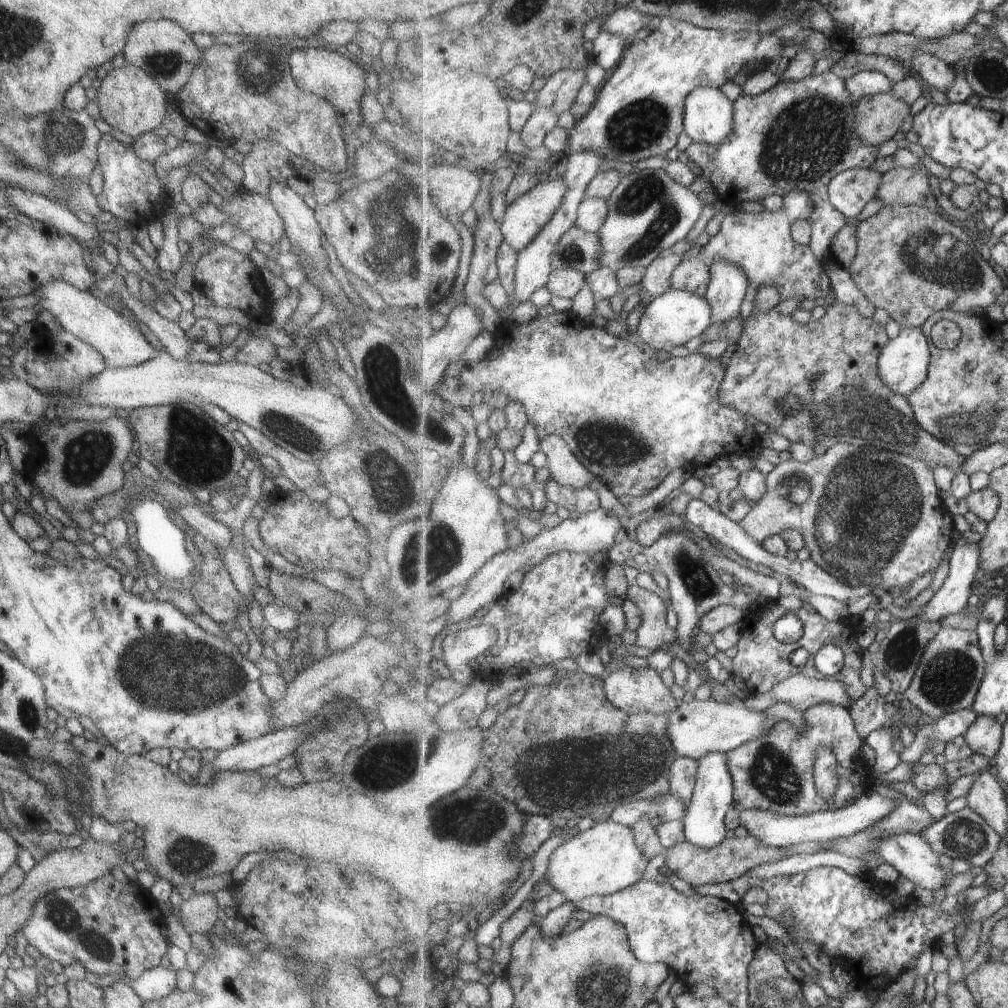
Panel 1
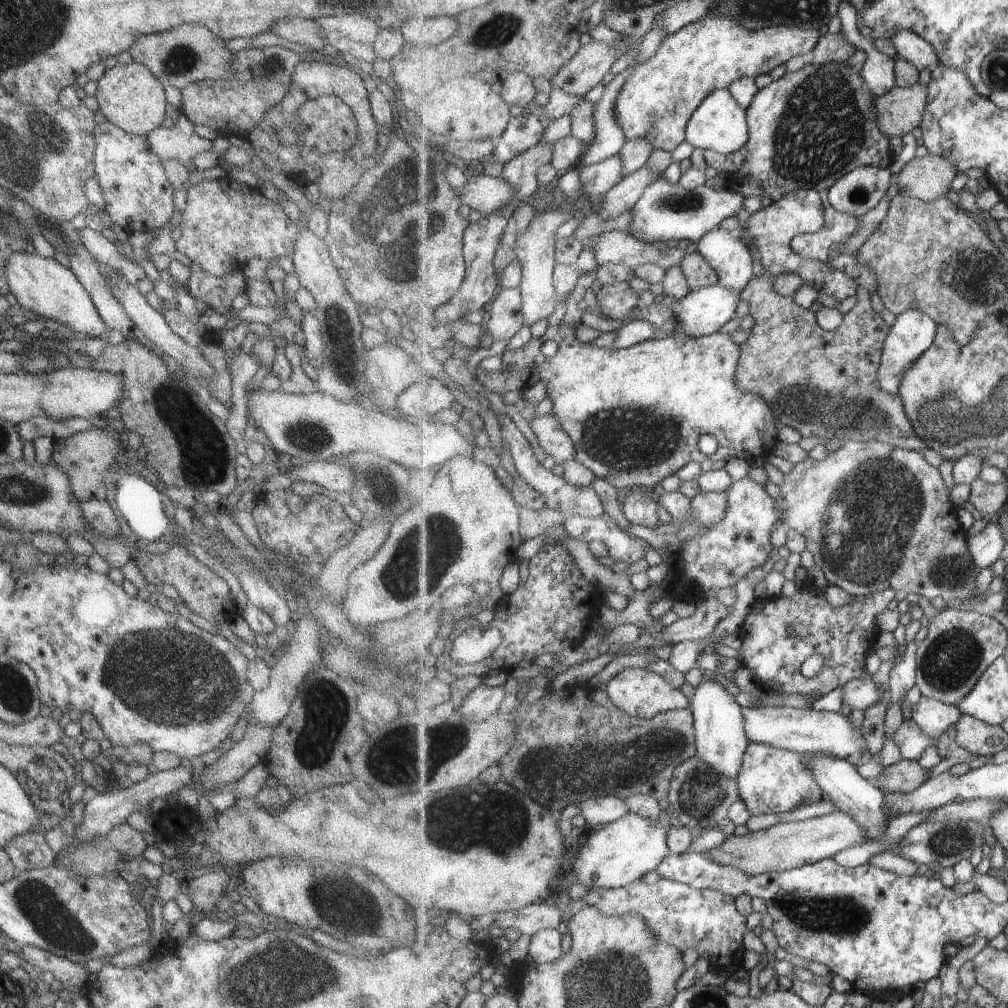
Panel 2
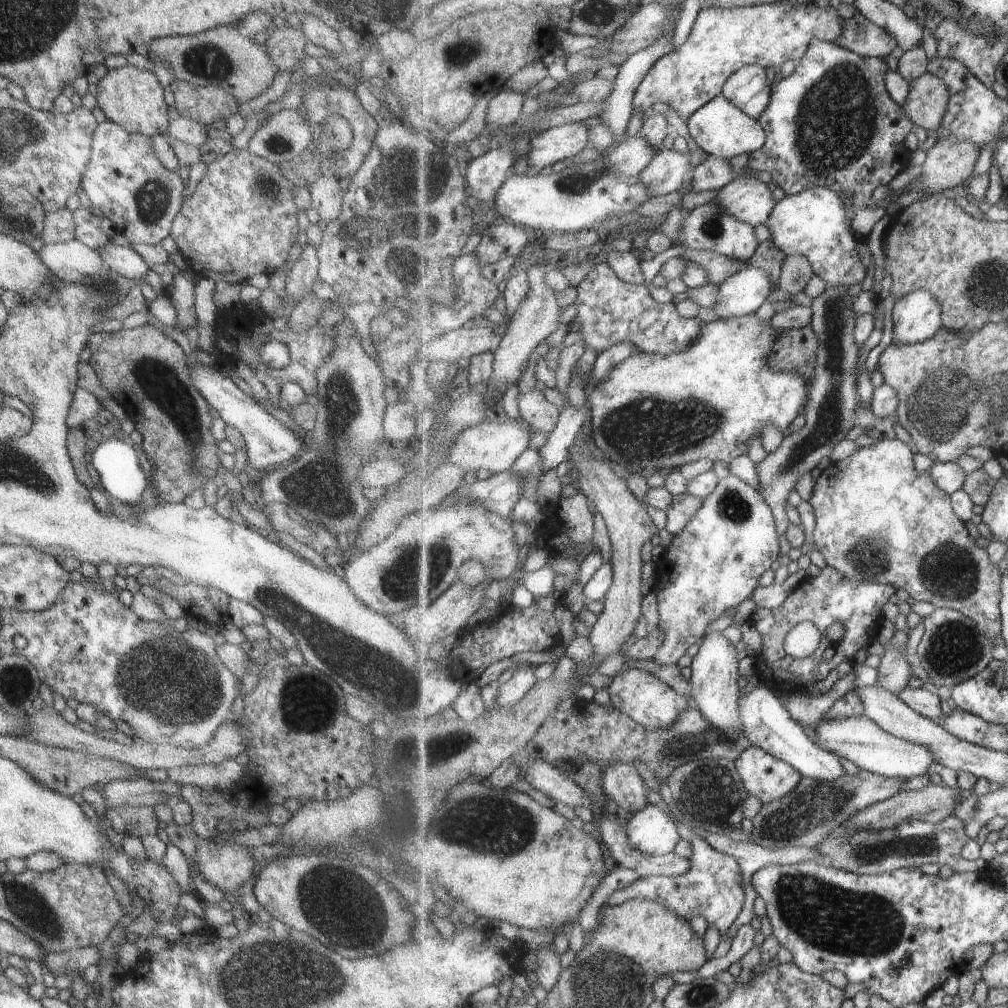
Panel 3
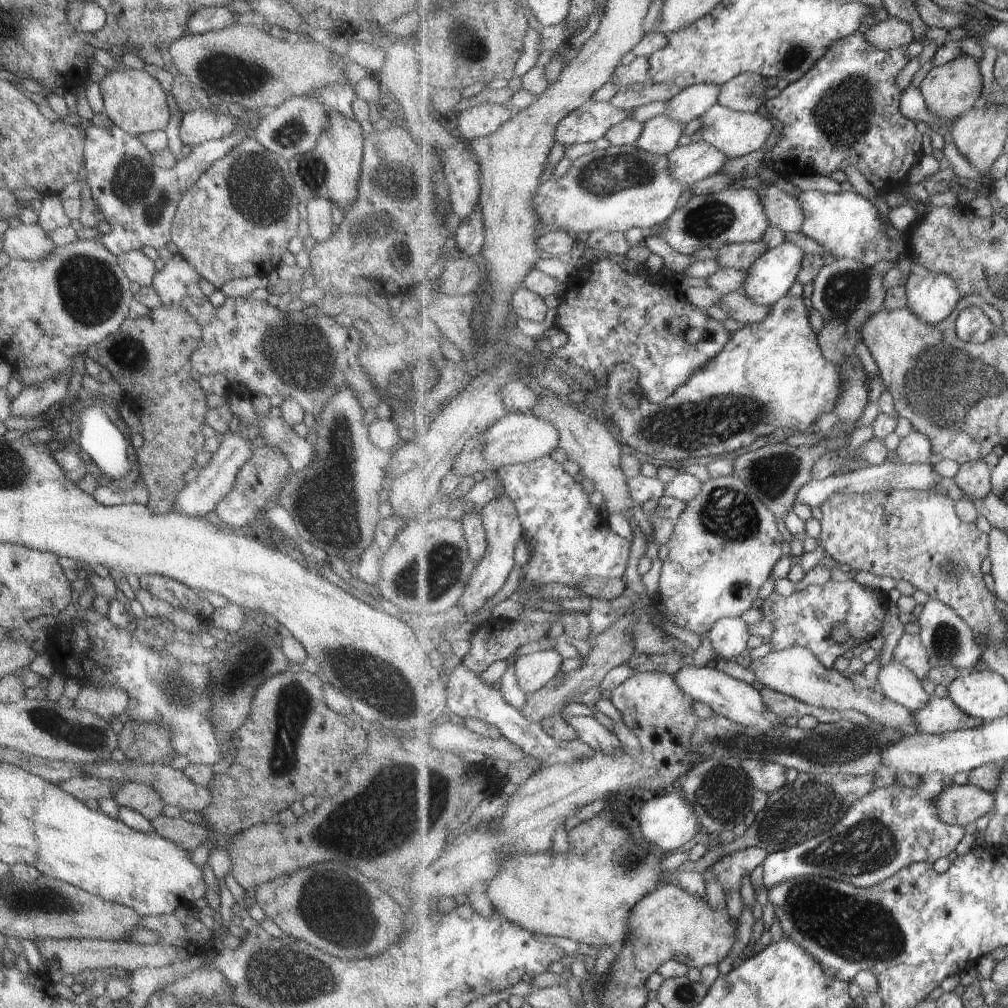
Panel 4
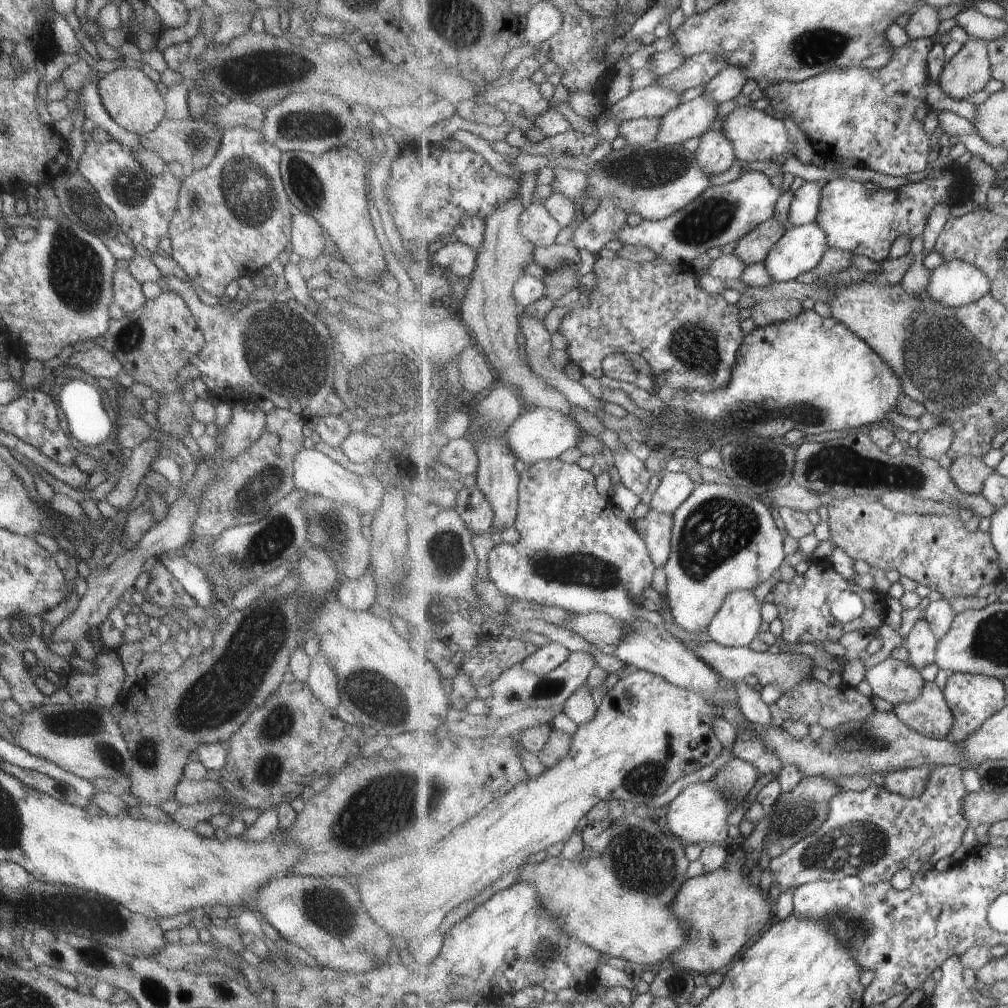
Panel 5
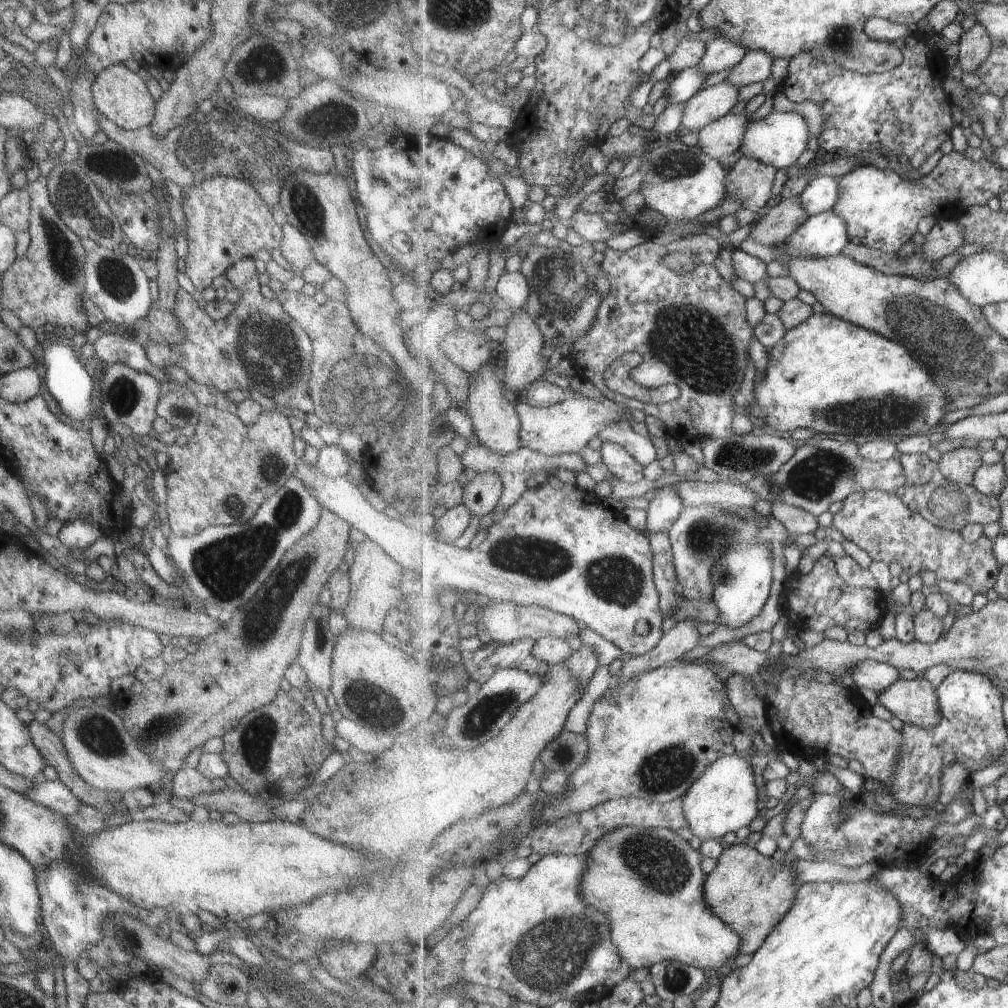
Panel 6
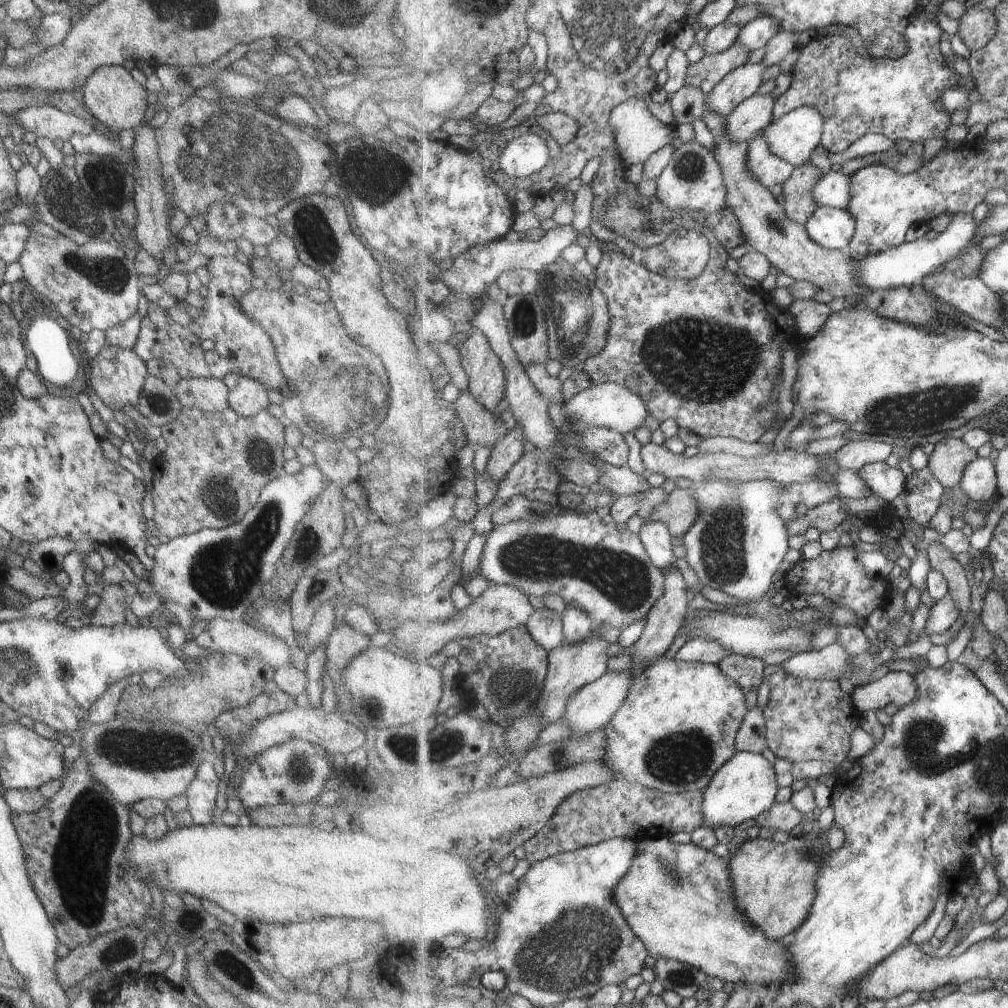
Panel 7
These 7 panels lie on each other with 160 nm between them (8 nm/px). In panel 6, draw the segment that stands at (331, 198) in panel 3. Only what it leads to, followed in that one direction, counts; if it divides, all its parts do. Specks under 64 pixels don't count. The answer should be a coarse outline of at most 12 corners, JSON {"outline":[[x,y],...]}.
{"outline":[[287,221],[277,246],[287,269],[299,274],[313,262],[308,242]]}

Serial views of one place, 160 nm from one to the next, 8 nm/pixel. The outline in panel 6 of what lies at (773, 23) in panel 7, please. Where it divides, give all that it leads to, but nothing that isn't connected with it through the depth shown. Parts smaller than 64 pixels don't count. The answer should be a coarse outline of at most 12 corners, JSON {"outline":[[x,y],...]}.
{"outline":[[712,38],[698,67],[707,74],[732,69],[749,52]]}

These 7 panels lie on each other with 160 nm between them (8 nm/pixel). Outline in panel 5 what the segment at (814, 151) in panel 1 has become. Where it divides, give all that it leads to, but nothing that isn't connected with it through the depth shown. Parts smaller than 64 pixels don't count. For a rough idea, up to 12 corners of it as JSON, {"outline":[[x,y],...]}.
{"outline":[[935,40],[881,69],[765,89],[813,150],[893,177],[930,168]]}

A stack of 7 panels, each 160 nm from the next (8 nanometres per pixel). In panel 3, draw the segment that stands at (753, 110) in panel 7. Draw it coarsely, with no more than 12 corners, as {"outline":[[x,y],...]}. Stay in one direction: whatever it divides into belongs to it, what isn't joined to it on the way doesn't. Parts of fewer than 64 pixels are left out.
{"outline":[[661,150],[640,174],[652,196],[678,191],[689,154]]}

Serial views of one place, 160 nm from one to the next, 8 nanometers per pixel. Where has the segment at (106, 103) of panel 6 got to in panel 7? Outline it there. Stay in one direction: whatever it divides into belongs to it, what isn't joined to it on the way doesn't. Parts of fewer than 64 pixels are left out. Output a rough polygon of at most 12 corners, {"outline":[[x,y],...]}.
{"outline":[[121,65],[95,68],[82,103],[111,131],[147,117],[146,89]]}

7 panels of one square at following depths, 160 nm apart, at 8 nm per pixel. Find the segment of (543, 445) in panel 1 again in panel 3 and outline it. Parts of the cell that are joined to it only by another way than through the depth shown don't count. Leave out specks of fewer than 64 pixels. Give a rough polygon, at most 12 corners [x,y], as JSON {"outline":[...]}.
{"outline":[[543,391],[519,394],[520,419],[546,437],[561,409]]}

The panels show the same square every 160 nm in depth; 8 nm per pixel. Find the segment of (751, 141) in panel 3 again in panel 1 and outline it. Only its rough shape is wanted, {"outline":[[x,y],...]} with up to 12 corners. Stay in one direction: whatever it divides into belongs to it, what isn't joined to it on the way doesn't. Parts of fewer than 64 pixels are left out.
{"outline":[[719,88],[686,98],[684,132],[719,144],[734,133],[734,102]]}

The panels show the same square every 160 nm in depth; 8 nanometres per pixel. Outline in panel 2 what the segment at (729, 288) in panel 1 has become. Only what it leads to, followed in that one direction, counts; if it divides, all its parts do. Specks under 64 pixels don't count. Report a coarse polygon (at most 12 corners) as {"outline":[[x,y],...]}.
{"outline":[[714,228],[697,250],[718,284],[742,293],[753,256],[740,231]]}

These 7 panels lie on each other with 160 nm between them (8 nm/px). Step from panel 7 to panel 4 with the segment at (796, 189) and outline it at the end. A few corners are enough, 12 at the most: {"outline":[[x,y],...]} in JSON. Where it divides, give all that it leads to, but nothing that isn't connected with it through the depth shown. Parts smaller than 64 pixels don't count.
{"outline":[[763,240],[716,250],[720,267],[746,271],[768,251]]}

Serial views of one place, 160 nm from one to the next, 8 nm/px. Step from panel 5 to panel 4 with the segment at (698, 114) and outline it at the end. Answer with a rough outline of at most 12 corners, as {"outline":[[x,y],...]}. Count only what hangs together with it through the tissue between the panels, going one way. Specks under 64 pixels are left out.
{"outline":[[665,114],[644,123],[633,146],[667,157],[683,125]]}

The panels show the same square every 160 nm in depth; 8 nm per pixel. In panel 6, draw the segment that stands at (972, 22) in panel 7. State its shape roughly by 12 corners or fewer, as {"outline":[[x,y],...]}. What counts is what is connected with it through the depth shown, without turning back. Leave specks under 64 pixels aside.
{"outline":[[978,21],[958,44],[957,65],[975,75],[989,59],[993,40]]}

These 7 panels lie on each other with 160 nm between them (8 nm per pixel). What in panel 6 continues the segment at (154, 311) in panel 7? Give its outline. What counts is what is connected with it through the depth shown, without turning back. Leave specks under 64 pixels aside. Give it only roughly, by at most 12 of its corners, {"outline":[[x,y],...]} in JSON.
{"outline":[[253,257],[224,272],[242,294],[212,320],[179,290],[157,368],[222,393],[253,388],[304,413],[312,342],[259,293]]}

